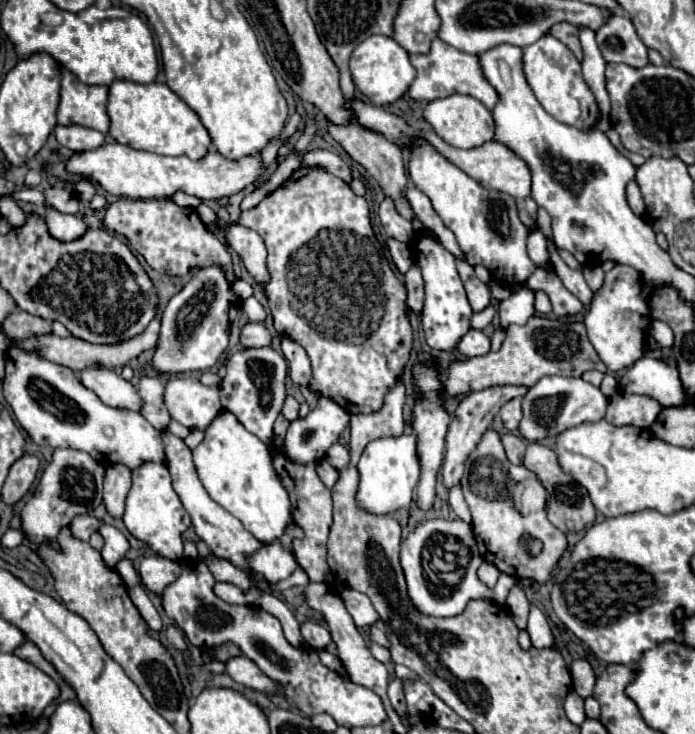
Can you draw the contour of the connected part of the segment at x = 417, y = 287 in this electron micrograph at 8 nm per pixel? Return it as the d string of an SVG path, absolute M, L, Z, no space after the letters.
M413 265L405 275L407 285L407 309L413 313L421 313L423 309L423 279L417 265Z

